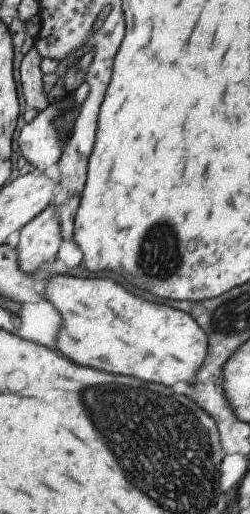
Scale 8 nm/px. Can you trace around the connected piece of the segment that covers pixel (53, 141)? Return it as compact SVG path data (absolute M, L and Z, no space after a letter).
M62 102L49 104L39 112L37 118L23 127L17 140L22 162L33 164L41 172L53 164L58 164L65 140L70 134L69 132L65 137L61 137L54 127L54 120L63 113Z

